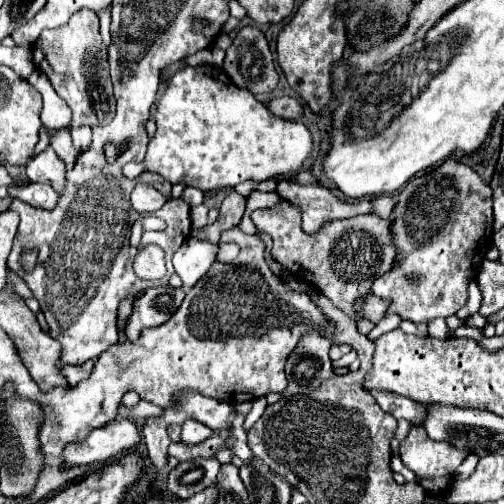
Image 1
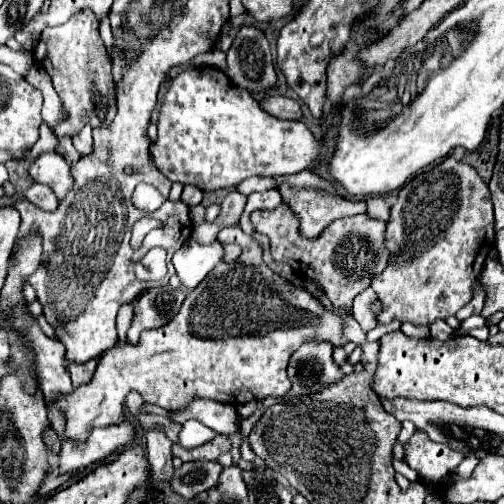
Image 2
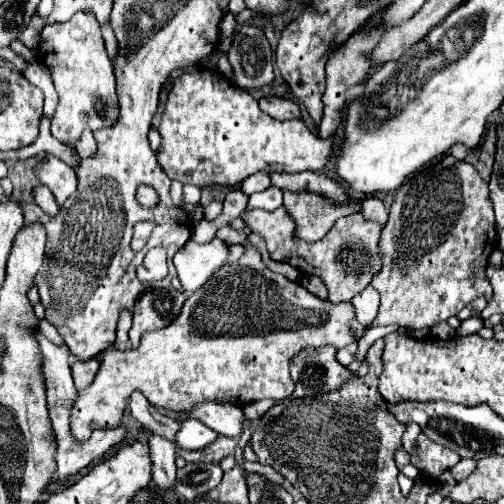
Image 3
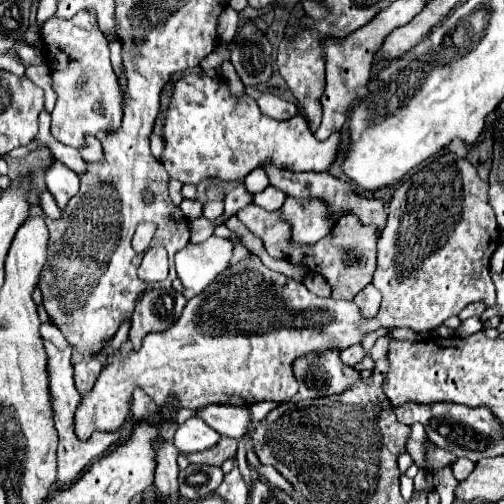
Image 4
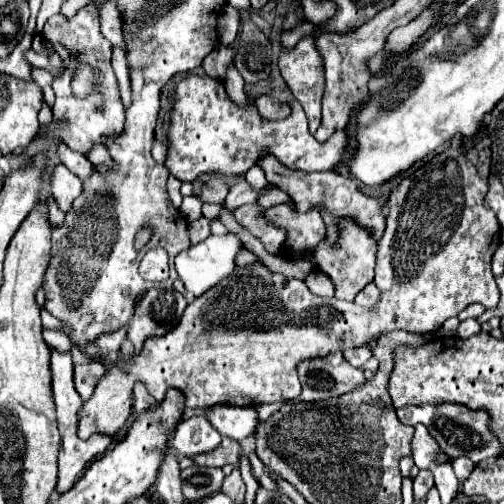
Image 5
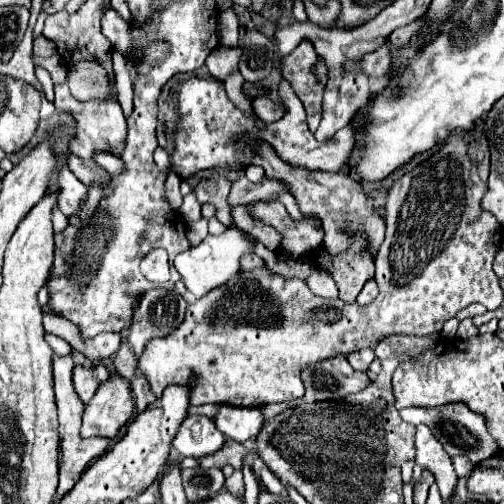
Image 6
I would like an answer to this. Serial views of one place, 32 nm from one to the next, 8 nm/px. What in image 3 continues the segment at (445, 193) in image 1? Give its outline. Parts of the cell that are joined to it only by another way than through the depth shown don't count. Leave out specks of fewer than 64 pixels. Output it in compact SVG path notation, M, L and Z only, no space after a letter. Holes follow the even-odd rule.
M452 154L442 156L438 162L434 162L432 166L420 170L418 174L410 176L398 190L394 196L394 202L390 206L390 216L388 222L382 230L380 236L380 260L382 260L382 268L380 272L374 274L371 285L382 290L381 306L376 320L372 320L372 324L368 328L376 328L376 326L386 326L386 324L398 324L398 326L408 326L414 330L422 330L422 328L432 328L438 322L448 320L450 316L456 316L466 304L470 304L472 300L484 296L488 302L492 300L492 284L486 278L486 266L488 266L488 258L494 252L498 242L498 232L496 232L496 220L494 220L494 210L492 210L492 202L488 198L488 184L478 176L476 168L464 160L456 160Z

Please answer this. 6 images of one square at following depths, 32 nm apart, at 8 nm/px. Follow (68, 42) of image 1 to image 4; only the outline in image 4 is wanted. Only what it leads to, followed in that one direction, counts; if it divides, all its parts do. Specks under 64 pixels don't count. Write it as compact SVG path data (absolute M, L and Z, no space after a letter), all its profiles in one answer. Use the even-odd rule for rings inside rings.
M82 10L70 20L62 20L58 16L52 16L44 28L42 28L42 40L48 46L48 56L56 56L60 60L60 68L56 70L56 106L52 110L52 136L60 140L66 146L72 146L76 150L82 150L86 146L86 136L96 136L98 132L114 132L122 124L122 94L118 86L118 78L110 66L110 42L104 38L104 34L98 28L96 12L94 10ZM82 74L86 74L86 86L84 90L76 90L76 84L80 82Z

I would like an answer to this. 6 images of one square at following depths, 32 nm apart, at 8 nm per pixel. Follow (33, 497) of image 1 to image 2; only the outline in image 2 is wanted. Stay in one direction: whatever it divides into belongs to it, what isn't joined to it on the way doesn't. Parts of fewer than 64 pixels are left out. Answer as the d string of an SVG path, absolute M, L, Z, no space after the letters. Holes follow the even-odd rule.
M48 474L46 482L44 482L42 488L40 488L40 496L48 496L48 494L52 494L56 488L64 486L70 478L72 478L72 476L54 476L54 474Z

